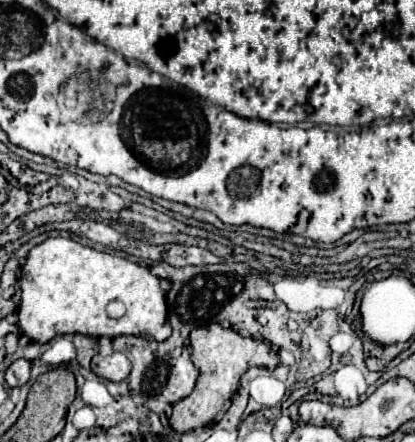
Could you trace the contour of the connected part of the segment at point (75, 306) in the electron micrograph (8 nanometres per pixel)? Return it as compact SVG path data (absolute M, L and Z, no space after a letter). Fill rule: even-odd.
M47 238L29 252L19 282L21 312L17 308L17 320L21 320L19 326L23 334L35 342L45 344L61 334L85 334L91 338L131 334L155 342L171 336L165 292L159 286L159 278L145 266L115 254L97 252L69 238ZM111 300L127 304L127 314L123 318L111 320L105 314L105 306Z

